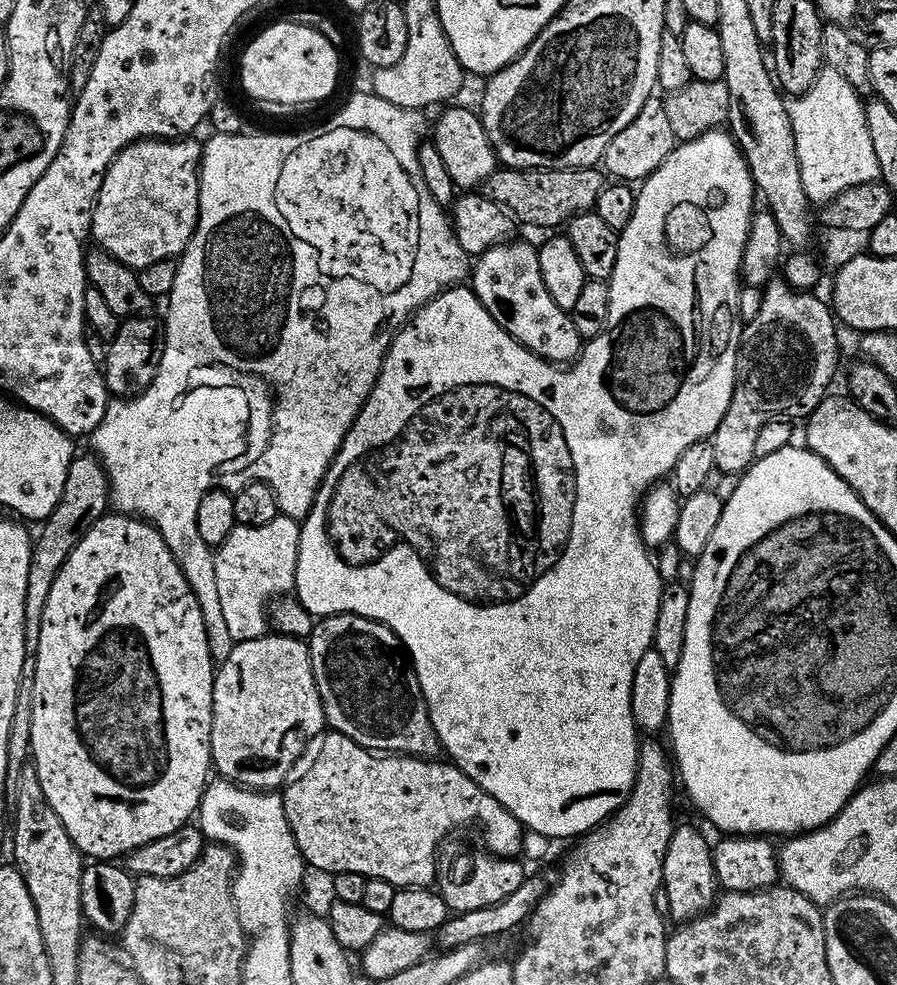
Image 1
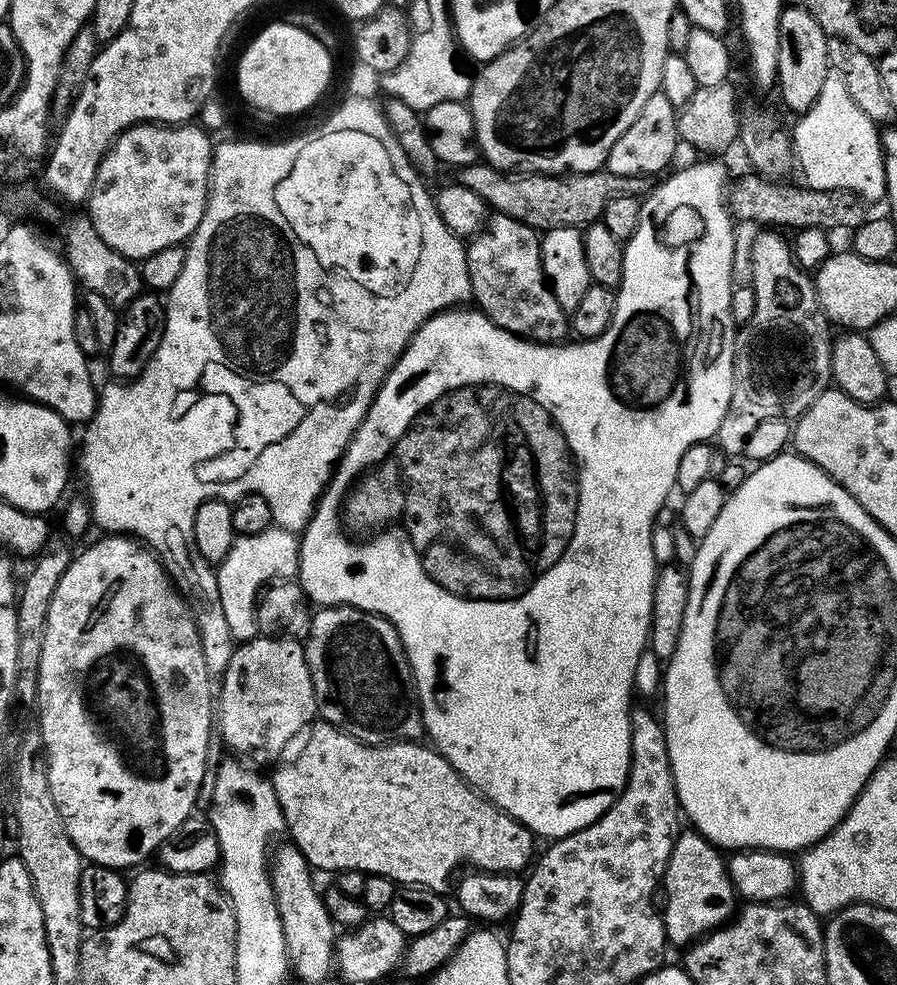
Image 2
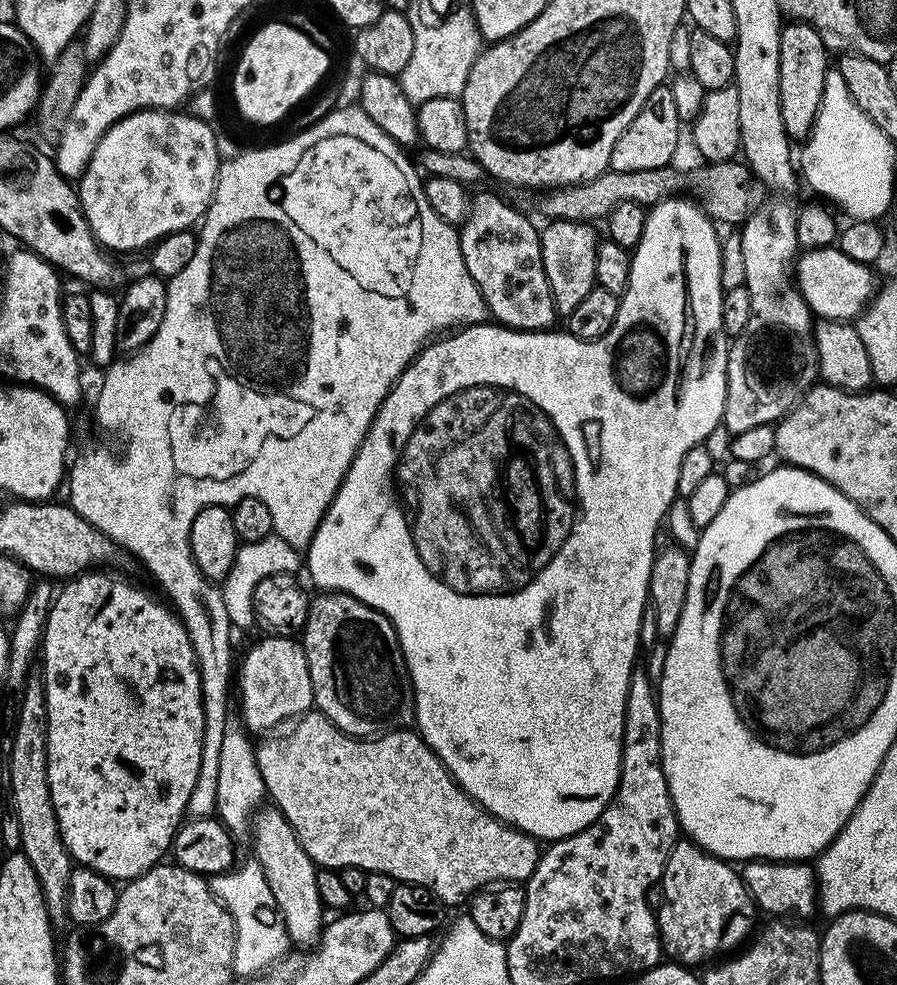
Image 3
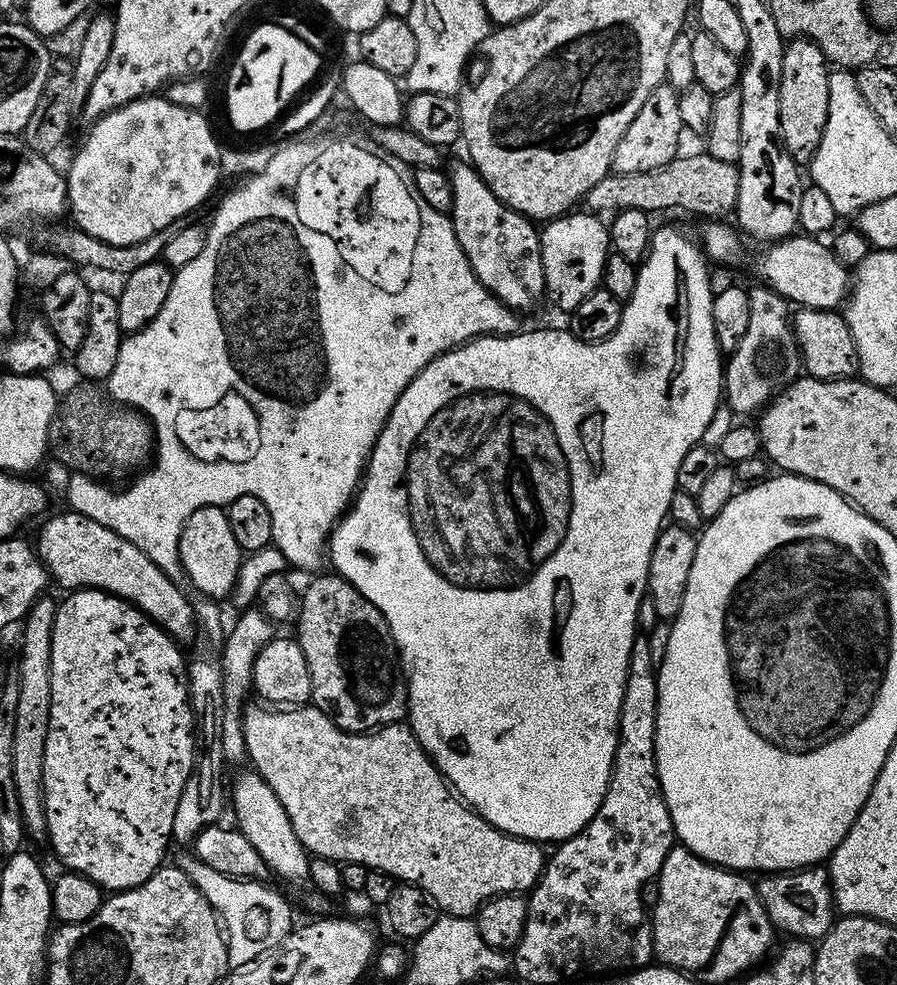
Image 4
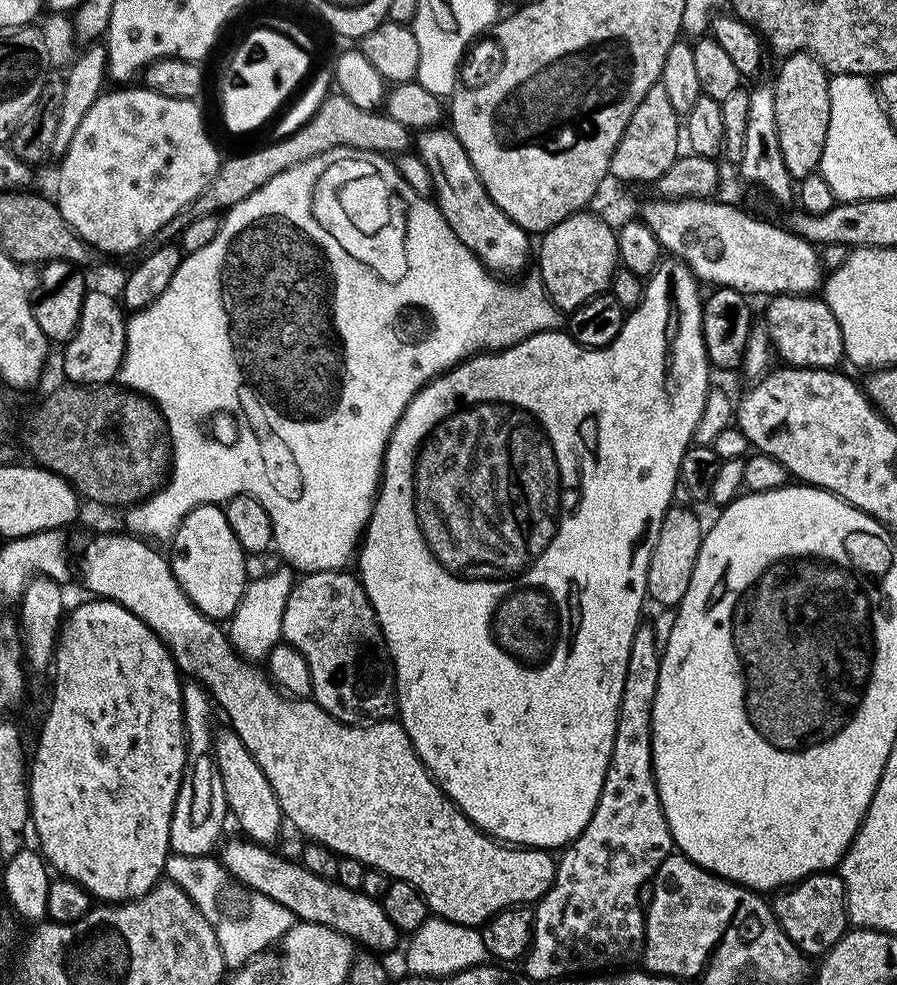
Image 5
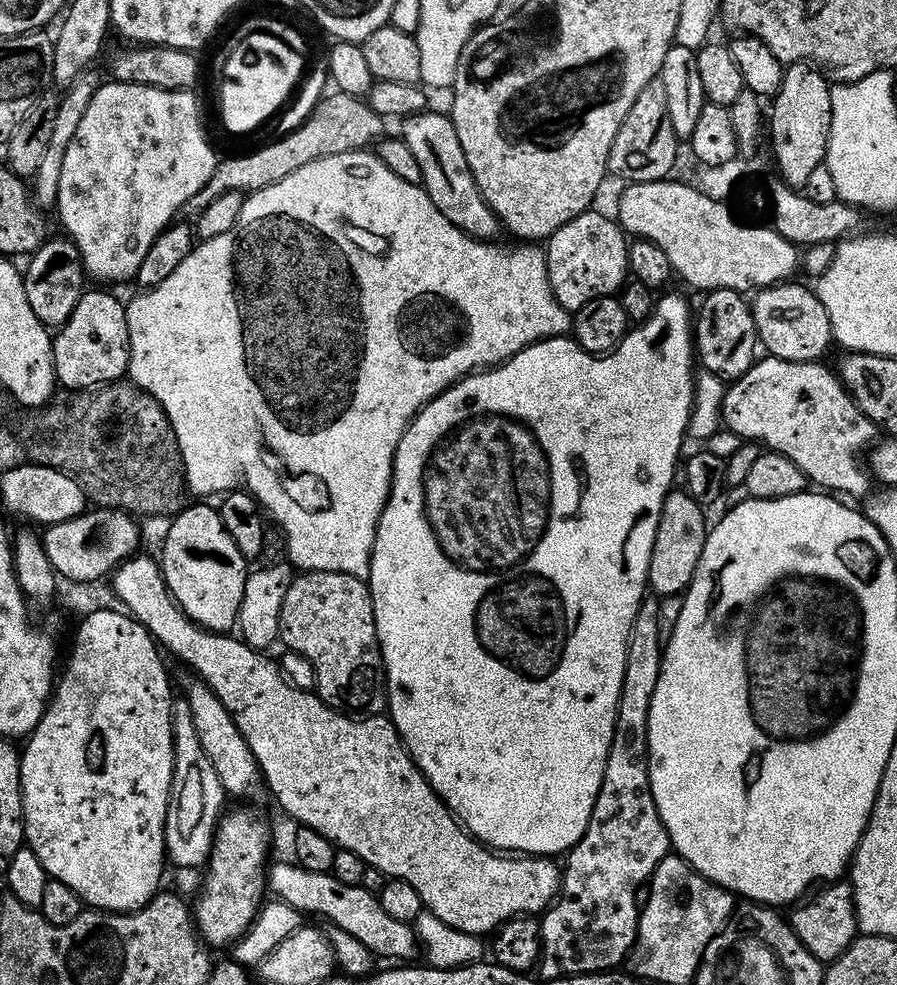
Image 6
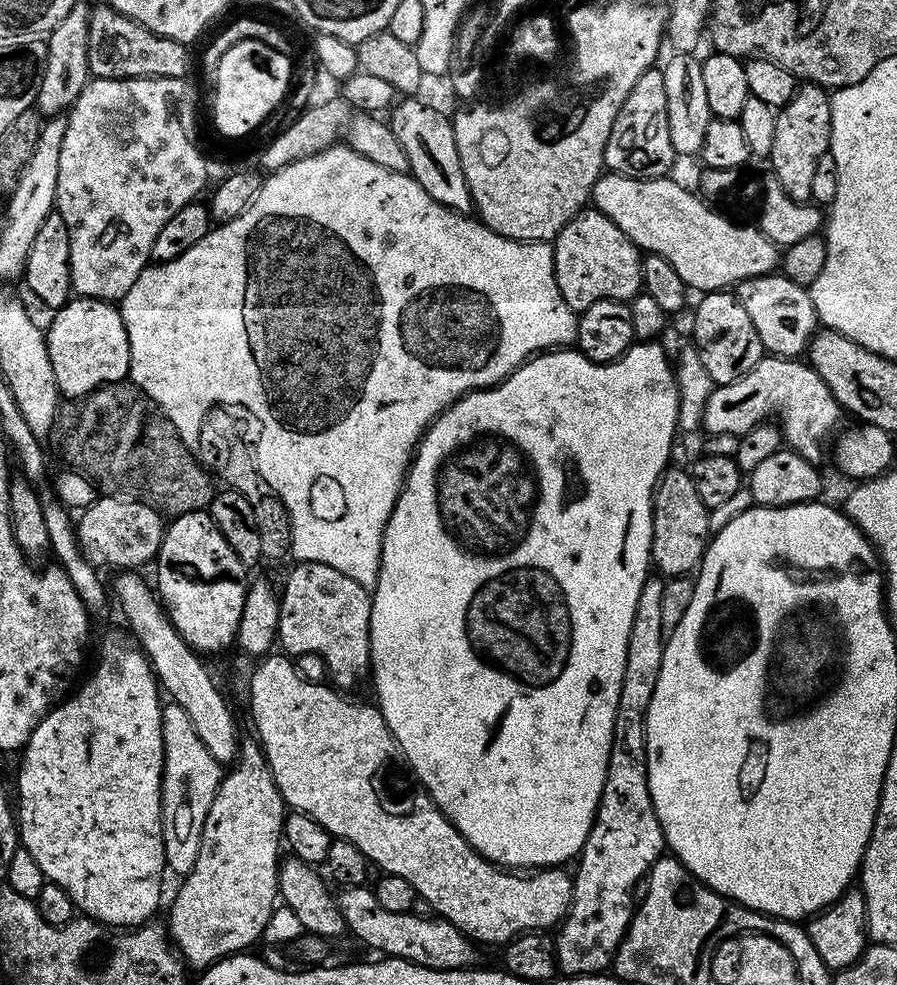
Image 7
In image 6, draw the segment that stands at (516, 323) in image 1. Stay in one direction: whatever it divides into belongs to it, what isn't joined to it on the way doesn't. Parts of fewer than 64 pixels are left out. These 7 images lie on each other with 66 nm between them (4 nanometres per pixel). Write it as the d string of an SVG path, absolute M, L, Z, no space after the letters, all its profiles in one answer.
M423 110L403 117L401 124L404 125L399 132L422 170L420 184L424 193L467 236L487 241L499 237L496 235L502 232L500 219L490 210L474 182L474 174L470 174L470 166L466 162L466 154L462 154L462 142L458 142L458 130L454 130L451 115L444 113L443 116L440 112L430 111Z

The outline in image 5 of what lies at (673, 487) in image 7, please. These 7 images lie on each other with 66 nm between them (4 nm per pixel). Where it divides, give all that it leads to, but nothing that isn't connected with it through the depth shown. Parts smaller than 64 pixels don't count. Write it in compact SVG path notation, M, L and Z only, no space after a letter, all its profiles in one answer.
M673 506L668 509L668 513L662 518L662 526L658 530L658 542L654 542L654 550L650 554L650 566L648 567L648 573L646 574L646 596L649 601L652 600L656 604L661 604L664 608L669 608L669 610L675 609L682 602L682 598L686 598L686 590L690 590L690 578L694 578L694 562L698 562L698 550L702 546L704 541L704 534L706 528L705 525L700 525L700 520L691 512L688 508L679 508L679 506Z

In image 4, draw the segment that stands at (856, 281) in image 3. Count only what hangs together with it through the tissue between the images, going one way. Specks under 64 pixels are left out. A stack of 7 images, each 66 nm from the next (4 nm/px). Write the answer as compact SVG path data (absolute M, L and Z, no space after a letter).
M796 234L769 243L760 256L761 281L800 308L839 309L850 291L850 272L834 258L831 247L820 242L807 234Z

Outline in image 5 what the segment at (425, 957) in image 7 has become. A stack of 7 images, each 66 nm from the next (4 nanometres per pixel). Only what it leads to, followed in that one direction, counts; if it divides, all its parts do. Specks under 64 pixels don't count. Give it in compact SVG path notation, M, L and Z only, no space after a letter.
M247 838L223 841L219 849L219 863L224 865L224 871L233 881L245 884L255 895L274 898L278 906L286 906L297 921L317 923L320 926L330 926L330 930L338 930L338 934L348 936L361 949L371 950L376 954L388 952L396 944L398 933L394 922L386 918L386 910L380 901L365 896L363 892L350 890L337 884L335 880L318 878L318 874L306 870L299 862L287 860L284 856L272 852L271 847L257 844Z

